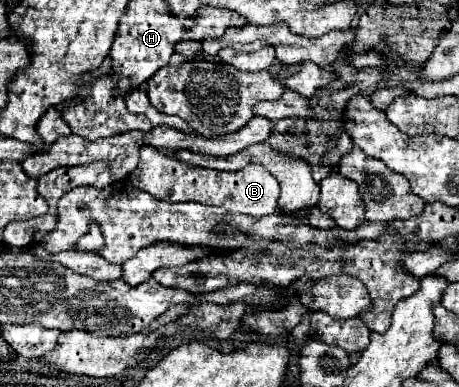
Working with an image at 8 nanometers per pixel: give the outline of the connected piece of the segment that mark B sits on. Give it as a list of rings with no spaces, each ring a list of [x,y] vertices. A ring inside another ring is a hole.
[[[142,147],[140,149],[140,163],[130,173],[130,183],[138,189],[144,189],[156,199],[164,199],[170,203],[184,203],[184,201],[198,201],[204,205],[224,207],[232,213],[246,213],[252,217],[270,215],[270,211],[276,211],[278,201],[278,181],[262,167],[248,165],[240,171],[226,173],[216,169],[204,169],[194,167],[190,163],[182,163],[174,159],[172,155],[164,155],[162,151],[154,151],[154,147]]]

